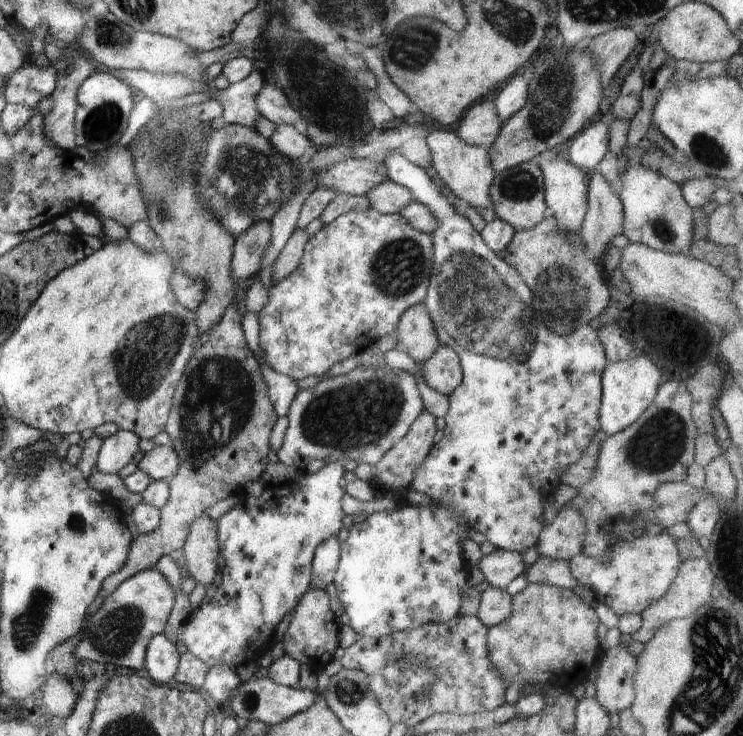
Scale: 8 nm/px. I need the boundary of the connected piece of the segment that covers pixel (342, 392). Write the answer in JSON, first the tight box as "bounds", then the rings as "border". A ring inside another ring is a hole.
{"bounds":[277,365,424,473],"border":[[[359,365],[347,374],[320,380],[313,389],[298,389],[287,414],[288,427],[277,457],[282,464],[295,466],[301,473],[310,462],[318,458],[326,463],[354,460],[375,465],[392,446],[406,436],[412,423],[424,410],[417,380],[411,373],[388,365],[380,368]]]}

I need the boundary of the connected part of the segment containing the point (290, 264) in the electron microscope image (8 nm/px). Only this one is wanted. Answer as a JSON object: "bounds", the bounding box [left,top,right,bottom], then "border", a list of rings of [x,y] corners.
{"bounds":[272,227,310,283],"border":[[[296,227],[272,265],[272,280],[274,283],[284,280],[287,276],[290,276],[293,270],[298,268],[308,240],[310,240],[310,234],[306,234],[305,228]]]}

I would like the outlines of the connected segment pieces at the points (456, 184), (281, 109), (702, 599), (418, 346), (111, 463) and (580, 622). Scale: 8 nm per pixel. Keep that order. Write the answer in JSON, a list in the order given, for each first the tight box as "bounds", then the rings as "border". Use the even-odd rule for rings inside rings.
[{"bounds":[426,128,494,208],"border":[[[436,128],[426,137],[432,150],[432,173],[440,178],[446,191],[472,208],[486,208],[492,204],[490,200],[490,184],[494,180],[490,158],[482,146],[466,144],[458,134]]]},{"bounds":[256,82,307,134],"border":[[[266,82],[256,98],[258,98],[256,106],[264,118],[268,118],[278,126],[290,124],[298,132],[306,134],[307,124],[305,120],[288,104],[288,98],[284,96],[280,88],[271,86]]]},{"bounds":[630,557,714,642],"border":[[[705,557],[696,558],[696,560],[683,560],[678,568],[678,576],[674,578],[672,586],[656,604],[650,606],[650,610],[641,612],[642,626],[630,637],[630,642],[648,642],[664,624],[670,620],[686,618],[692,616],[702,604],[711,599],[711,592],[714,588],[714,574]]]},{"bounds":[396,303,441,365],"border":[[[423,303],[404,311],[398,321],[396,334],[398,334],[397,347],[404,350],[420,365],[434,356],[434,352],[441,345],[436,336],[434,324],[430,320],[430,314]]]},{"bounds":[97,429,140,474],"border":[[[118,429],[116,434],[103,439],[98,456],[97,467],[100,472],[117,474],[130,464],[138,452],[140,438],[134,432]]]},{"bounds":[488,584,601,690],"border":[[[548,584],[528,585],[511,596],[512,614],[488,629],[488,660],[508,685],[545,684],[572,690],[596,673],[601,648],[596,638],[600,620],[573,590]]]}]

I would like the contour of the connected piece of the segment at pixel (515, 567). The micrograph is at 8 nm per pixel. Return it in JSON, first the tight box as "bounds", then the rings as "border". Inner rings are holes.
{"bounds":[478,549,525,590],"border":[[[496,549],[483,555],[478,568],[490,587],[505,590],[508,584],[525,572],[523,554],[516,551]]]}

